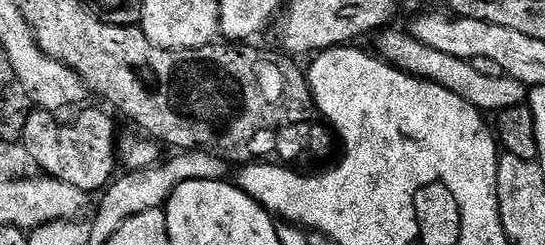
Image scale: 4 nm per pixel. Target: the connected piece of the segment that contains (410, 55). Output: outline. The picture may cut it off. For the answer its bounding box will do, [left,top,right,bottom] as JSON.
[375,28,526,115]

